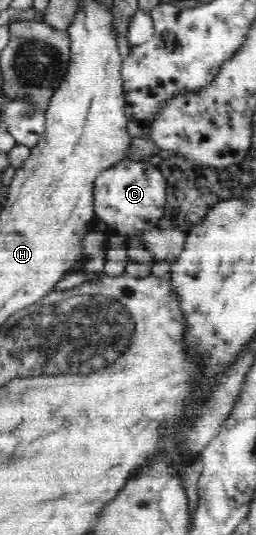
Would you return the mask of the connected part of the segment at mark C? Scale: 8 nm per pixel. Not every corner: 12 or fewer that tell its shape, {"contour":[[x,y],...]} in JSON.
{"contour":[[126,159],[96,177],[93,217],[136,237],[164,217],[167,178]]}

